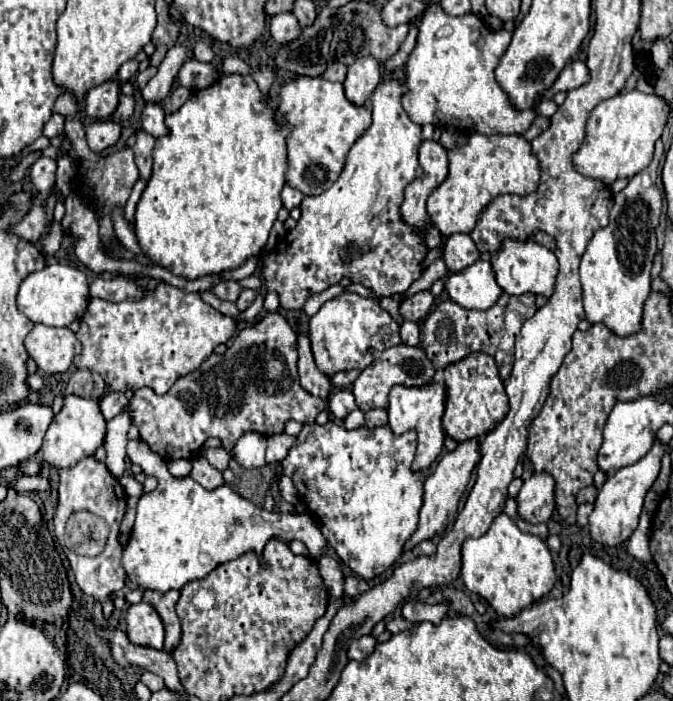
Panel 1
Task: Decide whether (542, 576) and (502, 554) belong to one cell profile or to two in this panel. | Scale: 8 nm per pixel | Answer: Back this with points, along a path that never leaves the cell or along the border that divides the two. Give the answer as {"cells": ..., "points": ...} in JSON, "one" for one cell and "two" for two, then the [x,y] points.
{"cells":"one","points":[[522,565]]}

